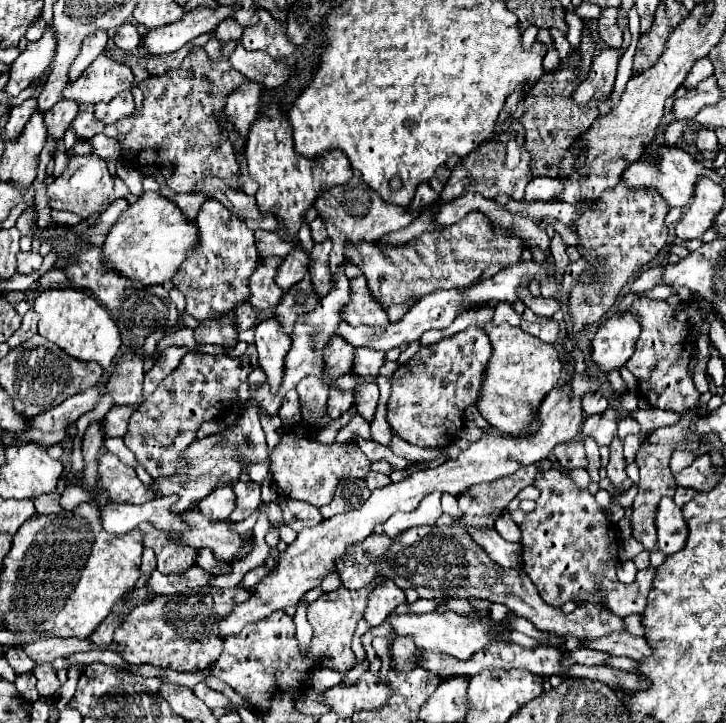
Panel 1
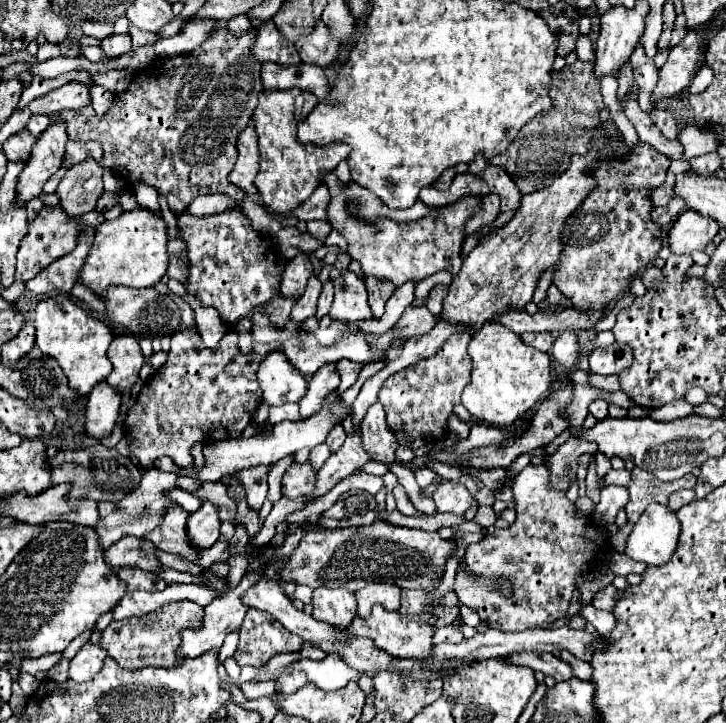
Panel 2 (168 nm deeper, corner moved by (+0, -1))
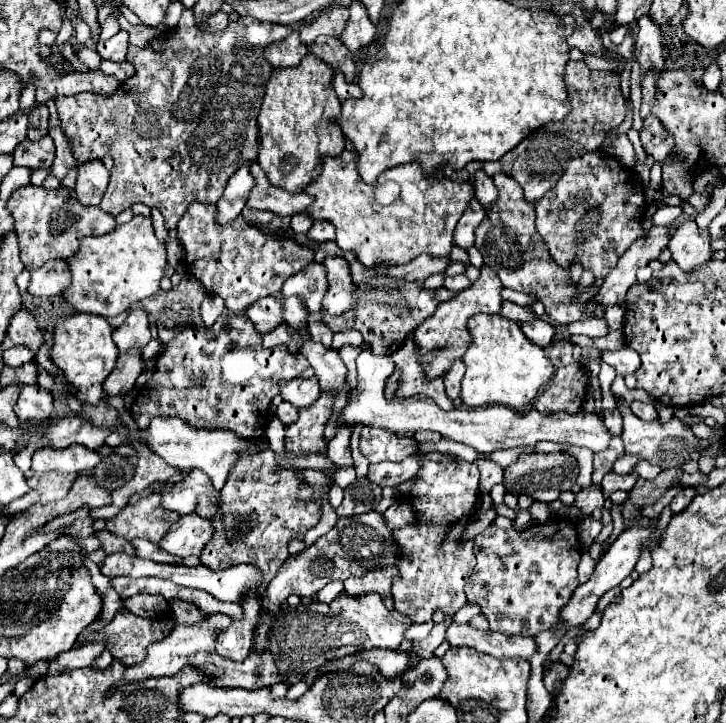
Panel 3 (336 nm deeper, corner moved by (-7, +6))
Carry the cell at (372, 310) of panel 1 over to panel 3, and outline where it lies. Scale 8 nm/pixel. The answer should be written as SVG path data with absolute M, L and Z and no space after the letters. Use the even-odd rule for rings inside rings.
M326 257L324 259L326 271L328 271L328 293L324 297L322 307L330 315L342 315L350 311L356 303L354 299L354 281L350 277L348 261L342 257Z

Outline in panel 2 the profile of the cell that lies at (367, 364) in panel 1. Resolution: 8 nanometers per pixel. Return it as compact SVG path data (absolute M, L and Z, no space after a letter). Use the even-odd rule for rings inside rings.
M343 358L343 360L341 360L341 362L337 362L335 366L337 366L337 372L339 372L339 376L341 376L341 384L339 384L337 392L339 392L339 394L343 394L351 384L355 384L355 380L357 380L357 376L359 376L359 372L361 372L363 364Z

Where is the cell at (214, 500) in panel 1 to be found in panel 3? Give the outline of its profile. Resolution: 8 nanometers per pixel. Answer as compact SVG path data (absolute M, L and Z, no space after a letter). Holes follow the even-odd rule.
M192 513L192 515L182 515L158 545L164 551L178 557L200 555L206 543L212 539L212 535L214 535L212 521Z

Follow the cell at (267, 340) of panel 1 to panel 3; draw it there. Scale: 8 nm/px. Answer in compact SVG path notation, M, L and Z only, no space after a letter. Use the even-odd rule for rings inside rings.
M294 377L290 381L280 381L280 395L284 401L292 403L294 407L308 407L310 403L316 401L316 397L320 395L320 385L318 379L304 379L304 377Z

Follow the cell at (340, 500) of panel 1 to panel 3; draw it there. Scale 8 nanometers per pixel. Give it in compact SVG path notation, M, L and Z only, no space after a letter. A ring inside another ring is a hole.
M356 479L352 485L344 489L344 501L336 509L338 517L350 517L350 515L362 515L372 511L378 501L382 499L382 487L364 479Z

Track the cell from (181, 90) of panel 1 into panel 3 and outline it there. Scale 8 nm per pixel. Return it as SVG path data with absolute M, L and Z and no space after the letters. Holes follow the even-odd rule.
M184 9L182 17L180 17L180 23L174 27L174 29L168 29L164 31L162 35L158 35L150 45L146 47L130 47L128 49L128 61L134 63L134 77L126 79L124 83L120 83L120 87L116 89L114 95L110 97L104 97L104 95L96 95L96 93L78 93L78 95L70 95L70 97L56 97L56 107L58 107L58 115L60 115L60 123L62 123L62 131L72 139L72 151L76 155L78 161L82 159L92 159L92 157L112 157L114 159L114 169L110 171L110 183L108 183L108 189L100 201L100 209L106 211L106 213L112 213L112 215L118 215L120 211L124 211L126 207L134 205L134 203L144 203L148 207L158 207L166 219L166 229L174 229L176 223L180 221L180 217L184 215L188 203L192 201L202 201L202 203L216 203L220 199L220 193L224 193L224 187L230 179L230 175L242 167L246 161L250 159L256 159L258 155L258 127L256 127L256 119L258 119L258 113L260 113L260 105L262 105L262 99L264 99L264 91L266 91L266 83L270 79L270 71L272 71L272 65L264 59L264 47L276 39L284 39L284 35L288 35L288 31L296 31L300 27L300 23L296 27L276 27L274 23L262 23L262 21L256 21L256 19L246 19L246 17L240 17L238 21L232 21L226 29L218 31L218 33L212 33L212 35L206 35L206 33L200 33L198 35L198 29L194 27L194 15L192 15L192 9ZM220 153L236 153L238 157L234 157L234 161Z

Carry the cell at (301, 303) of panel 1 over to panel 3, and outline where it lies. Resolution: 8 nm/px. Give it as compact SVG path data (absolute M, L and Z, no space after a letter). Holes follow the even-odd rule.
M270 295L270 297L258 299L252 307L248 307L246 315L252 319L254 327L260 333L266 333L272 327L276 327L276 323L282 323L284 305L282 305L282 301L276 301L276 297Z

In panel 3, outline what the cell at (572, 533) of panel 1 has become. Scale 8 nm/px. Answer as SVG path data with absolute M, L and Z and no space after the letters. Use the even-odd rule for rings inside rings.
M556 515L544 523L534 523L524 531L510 529L484 529L474 539L474 555L476 567L466 581L466 597L470 603L476 603L482 609L482 615L488 619L492 631L500 631L506 635L528 635L536 637L536 633L550 629L558 623L560 611L568 605L574 589L578 587L576 567L580 563L580 541L574 529L574 523L566 519L558 519Z

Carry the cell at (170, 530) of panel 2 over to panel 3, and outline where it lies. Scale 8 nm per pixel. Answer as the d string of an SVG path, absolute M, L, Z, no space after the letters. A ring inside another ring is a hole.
M152 493L134 505L126 505L114 519L108 519L108 531L122 535L126 539L148 539L160 543L168 533L170 525L176 523L178 515L160 505L162 495Z

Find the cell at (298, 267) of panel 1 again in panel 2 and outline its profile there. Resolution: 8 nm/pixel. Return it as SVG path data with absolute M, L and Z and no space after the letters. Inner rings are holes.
M299 254L295 260L289 262L289 266L285 268L285 278L281 278L281 288L279 292L285 296L285 298L299 298L307 286L307 280L311 278L313 274L313 264L311 260L307 258L305 260L305 254Z

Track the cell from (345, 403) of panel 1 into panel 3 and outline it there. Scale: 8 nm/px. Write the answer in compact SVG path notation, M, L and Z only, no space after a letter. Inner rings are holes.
M348 425L338 427L334 439L328 443L326 453L334 461L334 465L338 465L338 467L354 465L352 455L350 455L350 427Z

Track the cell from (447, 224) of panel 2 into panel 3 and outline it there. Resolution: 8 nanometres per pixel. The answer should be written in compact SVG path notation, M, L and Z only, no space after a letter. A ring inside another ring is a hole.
M344 151L340 157L324 159L320 177L306 187L306 193L316 197L316 201L306 209L308 215L314 219L328 219L336 225L338 247L354 251L358 261L366 267L374 267L376 263L404 265L420 253L428 253L430 257L450 257L454 247L454 227L475 197L474 188L464 187L466 182L448 179L442 168L424 175L416 163L410 163L388 169L388 173L378 179L378 183L388 179L400 185L400 197L390 205L380 205L374 199L376 187L360 179L356 159L356 153L350 151Z

